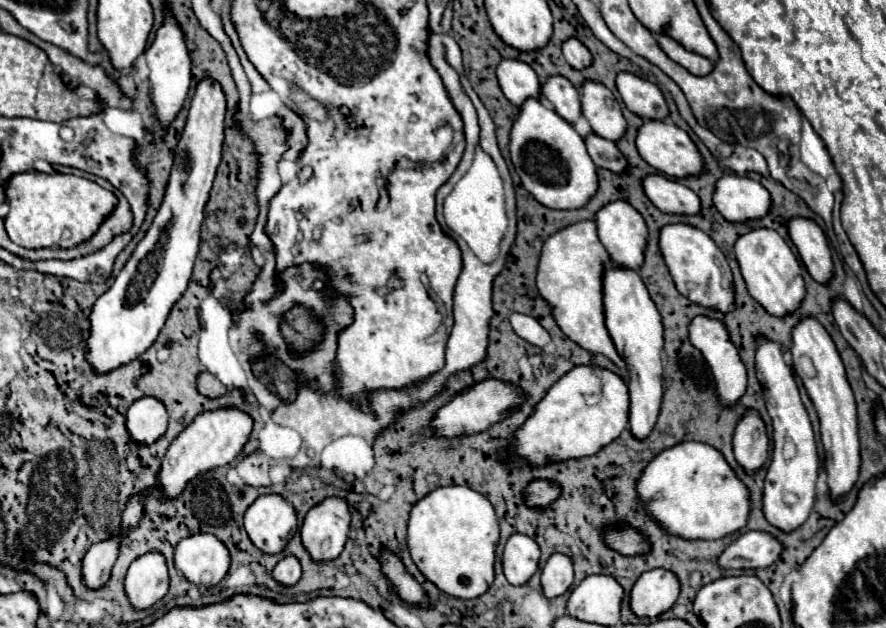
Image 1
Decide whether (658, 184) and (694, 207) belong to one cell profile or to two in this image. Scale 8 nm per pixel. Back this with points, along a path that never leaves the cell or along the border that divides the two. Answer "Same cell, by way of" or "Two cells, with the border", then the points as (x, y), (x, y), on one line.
Same cell, by way of (679, 191)

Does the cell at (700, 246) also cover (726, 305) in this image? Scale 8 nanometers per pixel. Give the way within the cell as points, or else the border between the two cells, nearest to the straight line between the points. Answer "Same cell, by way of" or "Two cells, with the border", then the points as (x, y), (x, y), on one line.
Same cell, by way of (715, 279), (722, 298)

